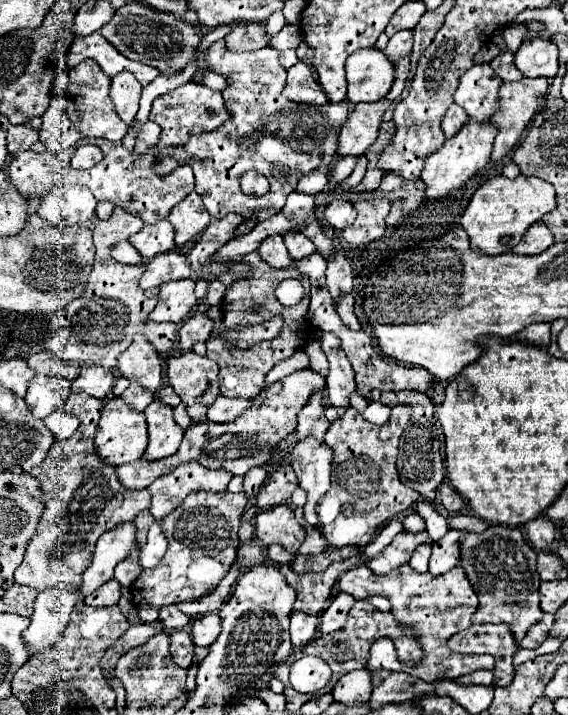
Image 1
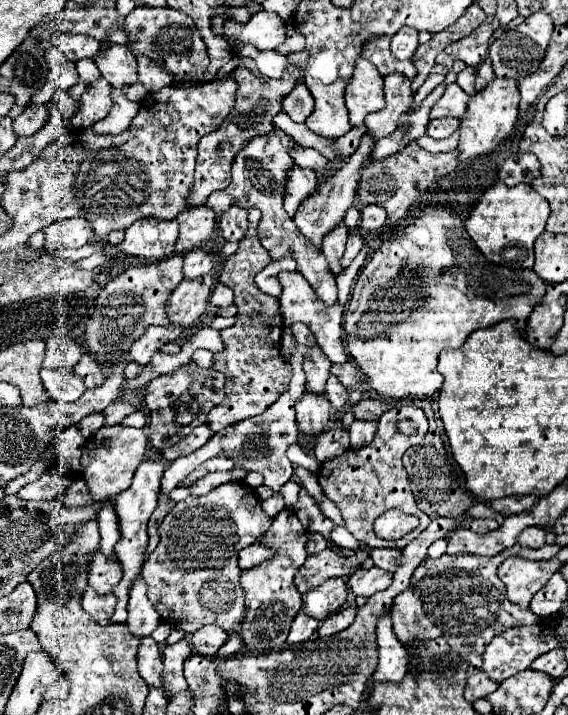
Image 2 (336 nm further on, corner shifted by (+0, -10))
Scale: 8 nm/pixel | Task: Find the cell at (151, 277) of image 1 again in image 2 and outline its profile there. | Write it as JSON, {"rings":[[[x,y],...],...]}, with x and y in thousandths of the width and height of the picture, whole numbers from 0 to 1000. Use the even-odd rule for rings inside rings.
{"rings":[[[342,345],[324,357],[324,387],[327,390],[345,390],[352,385],[363,385],[373,379],[373,373],[377,373],[377,359],[352,345]]]}

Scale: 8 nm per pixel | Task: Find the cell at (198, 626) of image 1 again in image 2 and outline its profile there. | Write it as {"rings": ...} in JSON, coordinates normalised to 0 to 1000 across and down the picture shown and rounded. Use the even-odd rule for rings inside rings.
{"rings":[[[366,874],[366,877],[356,877],[352,883],[345,883],[335,891],[335,899],[349,916],[377,919],[384,913],[384,908],[398,899],[398,894],[401,894],[401,885],[394,880]]]}

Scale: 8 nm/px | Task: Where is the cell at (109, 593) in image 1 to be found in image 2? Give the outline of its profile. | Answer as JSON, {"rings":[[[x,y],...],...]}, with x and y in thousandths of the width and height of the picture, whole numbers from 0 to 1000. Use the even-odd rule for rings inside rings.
{"rings":[[[169,771],[155,785],[155,813],[176,829],[197,829],[215,810],[215,793],[204,782],[194,782]]]}

